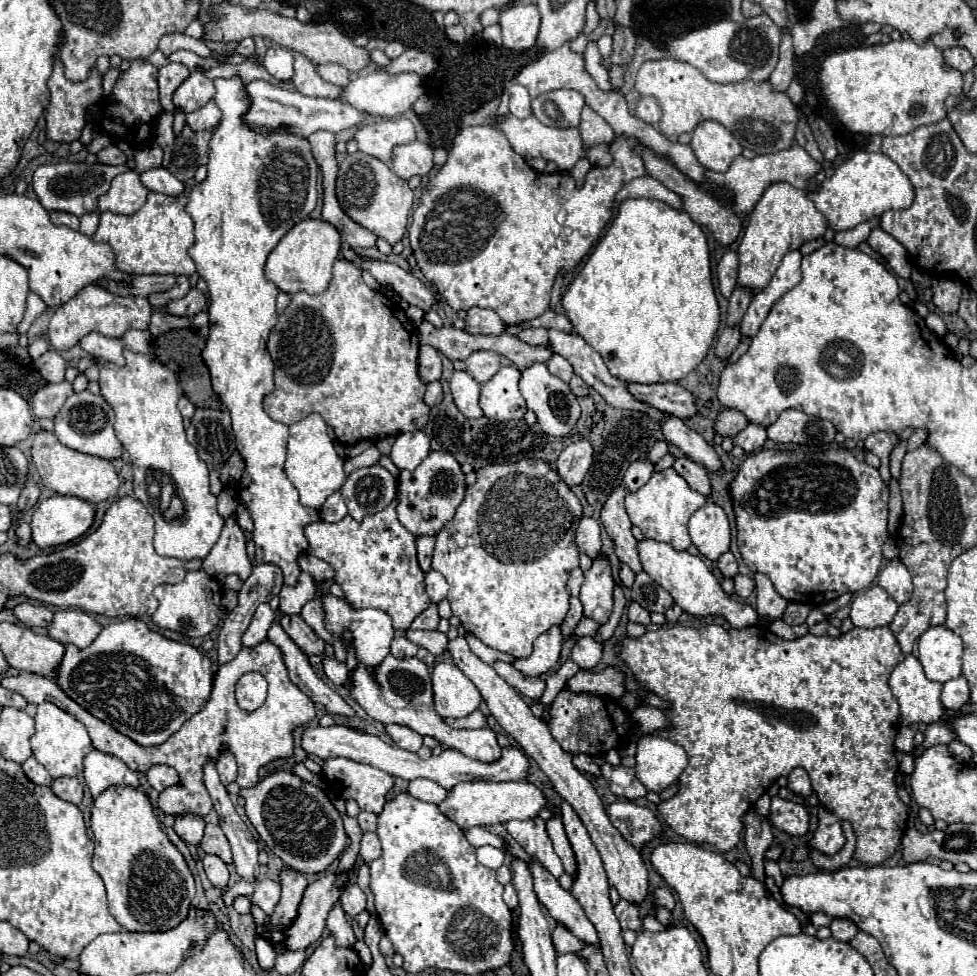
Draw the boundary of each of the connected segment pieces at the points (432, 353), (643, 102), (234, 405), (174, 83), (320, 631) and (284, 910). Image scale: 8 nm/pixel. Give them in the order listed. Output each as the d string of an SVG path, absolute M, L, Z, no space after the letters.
M420 346L420 354L418 354L418 374L420 380L424 384L440 380L442 374L442 362L440 362L440 354L434 346Z
M640 98L636 106L636 116L648 124L656 124L662 116L662 110L658 108L658 102L654 98Z
M240 76L232 78L216 78L214 80L216 94L214 102L222 112L220 124L212 132L212 140L208 144L208 178L190 188L186 212L194 220L196 242L190 248L190 258L194 260L198 274L206 280L210 290L210 336L206 348L202 350L202 358L210 368L212 388L220 396L222 404L230 410L232 430L236 436L236 448L244 456L246 470L240 480L238 496L246 502L252 520L254 520L254 544L256 544L256 564L270 562L278 564L284 572L284 584L296 584L300 568L298 556L308 550L308 540L304 536L304 526L310 522L318 522L318 510L306 508L298 500L298 490L286 478L284 460L286 460L286 442L288 442L288 426L272 420L264 408L262 398L274 390L274 364L266 350L268 334L276 324L276 294L278 286L264 276L264 264L272 248L280 242L280 238L300 220L308 218L308 214L316 208L318 192L318 164L312 156L310 142L302 136L290 134L286 128L276 128L270 134L256 132L250 124L244 122L244 114L250 110L250 96L244 94L244 82Z
M170 62L166 66L160 68L160 76L158 76L158 84L160 84L160 104L164 112L174 112L174 104L172 104L172 94L174 90L190 76L190 70L184 64L176 64Z
M320 598L310 600L310 602L302 608L300 616L304 618L304 622L306 622L308 626L312 626L312 630L314 630L322 640L326 640L328 644L332 644L336 658L338 658L340 662L346 662L346 652L344 652L344 648L342 648L342 640L340 640L338 636L326 632L326 628L324 628L324 612L322 612L322 606L320 606Z
M290 868L282 870L280 878L282 878L280 880L282 898L278 902L278 908L270 916L270 920L274 920L274 932L270 932L270 940L274 940L278 950L284 950L282 948L282 928L286 928L286 924L290 924L290 920L294 920L294 916L298 914L296 910L302 900L302 892L308 886L308 880Z

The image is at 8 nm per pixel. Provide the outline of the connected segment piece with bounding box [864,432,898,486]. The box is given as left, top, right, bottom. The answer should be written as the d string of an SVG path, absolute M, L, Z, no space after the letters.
M876 432L876 434L870 434L866 440L864 440L864 448L868 452L874 452L882 464L880 464L880 476L882 480L886 482L886 486L890 484L890 468L888 468L888 456L894 448L894 444L898 442L898 436L894 436L892 432Z

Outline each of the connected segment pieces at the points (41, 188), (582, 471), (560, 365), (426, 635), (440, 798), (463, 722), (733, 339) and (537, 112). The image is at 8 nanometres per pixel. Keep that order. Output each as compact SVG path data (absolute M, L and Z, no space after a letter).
M60 162L60 164L46 164L38 166L34 176L32 176L32 188L36 192L38 202L48 210L58 210L58 212L68 212L74 216L82 216L88 212L84 208L84 198L92 196L92 200L98 200L102 194L110 190L110 182L114 176L128 172L128 166L108 166L108 164L86 164L86 162Z
M578 440L568 444L558 456L558 474L568 486L578 486L592 466L594 448L588 440Z
M554 354L554 356L548 360L548 370L550 370L550 374L558 376L558 378L564 380L564 382L570 382L570 378L572 378L572 374L574 374L572 364L570 364L568 360L564 360L562 356L558 356L558 354Z
M406 630L406 638L410 642L414 642L416 646L426 648L434 656L444 654L446 652L446 644L448 644L446 634L442 634L438 630L432 630L432 632L426 632L426 630Z
M424 778L412 780L410 786L408 786L408 792L410 792L414 798L418 798L418 800L434 802L434 804L444 802L444 798L446 798L446 794L448 794L442 786L438 786L438 784L432 782L432 780L424 780Z
M476 710L464 718L446 718L444 720L450 728L484 728L486 726L486 716Z
M734 326L734 328L724 328L724 332L720 334L720 338L718 338L718 342L716 342L714 354L716 354L720 360L728 360L730 354L736 350L738 342L740 342L738 326Z
M552 90L532 100L532 112L542 124L556 128L570 128L580 124L580 112L584 108L584 96L576 90Z

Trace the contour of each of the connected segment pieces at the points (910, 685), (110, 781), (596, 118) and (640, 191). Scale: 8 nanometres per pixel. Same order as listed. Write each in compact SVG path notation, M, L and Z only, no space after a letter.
M908 654L888 678L888 686L900 704L900 722L932 724L940 718L950 720L940 702L942 684L926 678L918 658Z
M92 750L84 758L84 782L90 788L92 798L100 796L110 786L132 786L138 788L138 776L116 756Z
M590 106L584 108L584 126L580 126L580 134L584 148L592 148L596 144L610 144L616 136L610 124L600 114L596 114Z
M652 176L634 178L632 182L626 184L626 188L622 188L616 194L616 202L624 202L628 198L656 198L656 200L662 200L676 210L682 210L682 196L668 190L660 180L656 180Z

